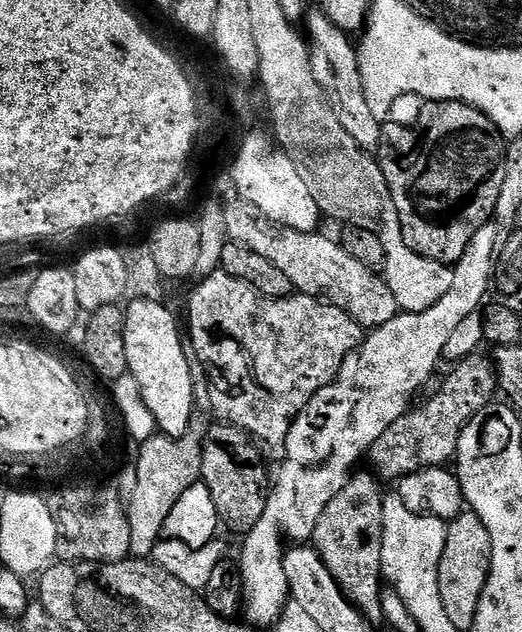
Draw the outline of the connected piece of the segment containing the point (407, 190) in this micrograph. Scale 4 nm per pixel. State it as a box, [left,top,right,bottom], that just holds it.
[378,101,504,264]

